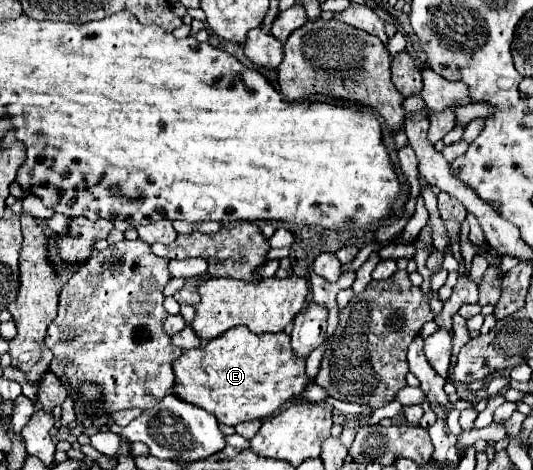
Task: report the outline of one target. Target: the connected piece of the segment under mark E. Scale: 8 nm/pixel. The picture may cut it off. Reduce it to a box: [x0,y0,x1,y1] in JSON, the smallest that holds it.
[173,326,313,426]

